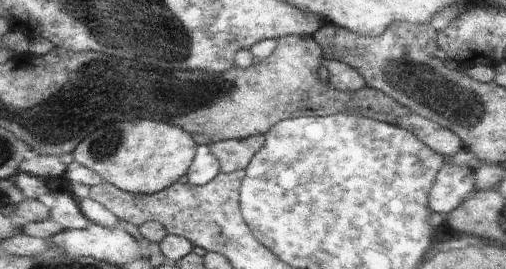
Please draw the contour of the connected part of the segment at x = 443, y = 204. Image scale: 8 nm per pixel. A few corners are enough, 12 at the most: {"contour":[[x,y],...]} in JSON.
{"contour":[[445,167],[429,191],[437,213],[457,209],[475,179],[469,167]]}

